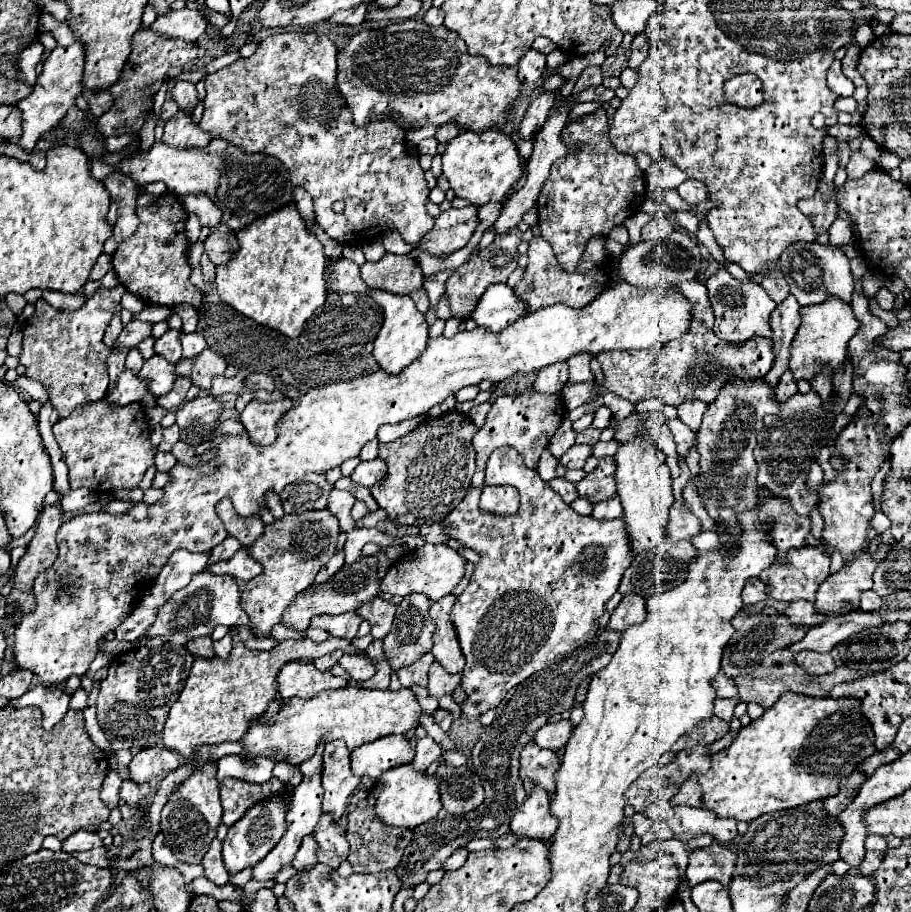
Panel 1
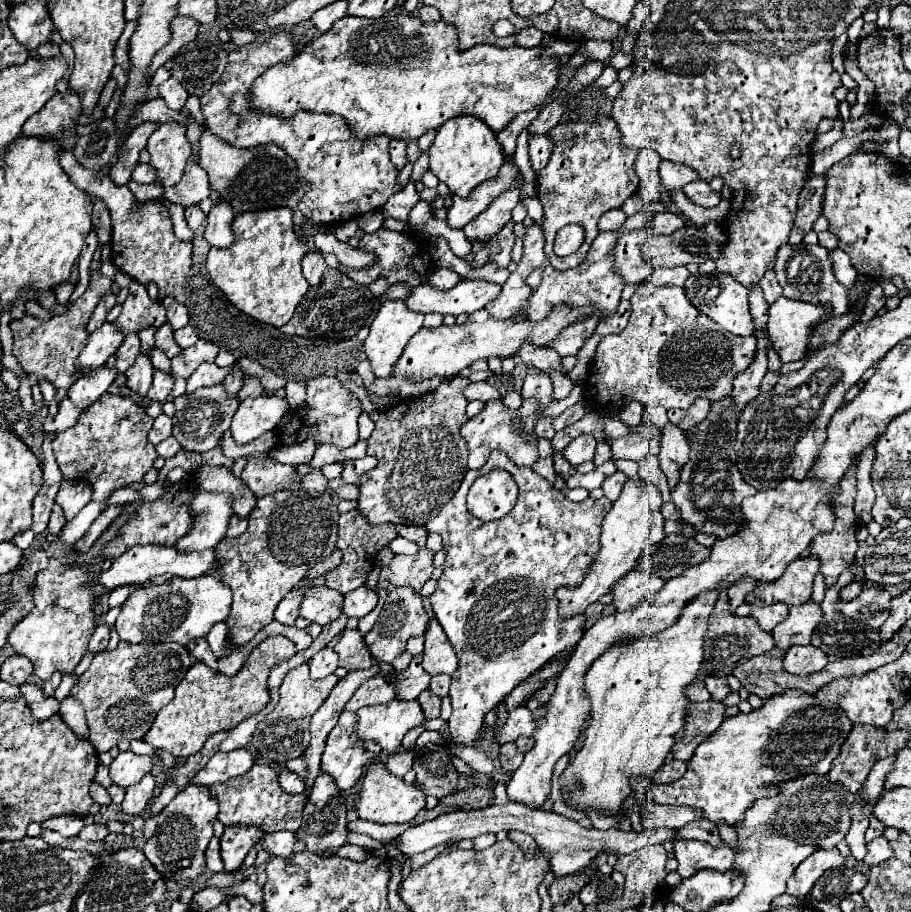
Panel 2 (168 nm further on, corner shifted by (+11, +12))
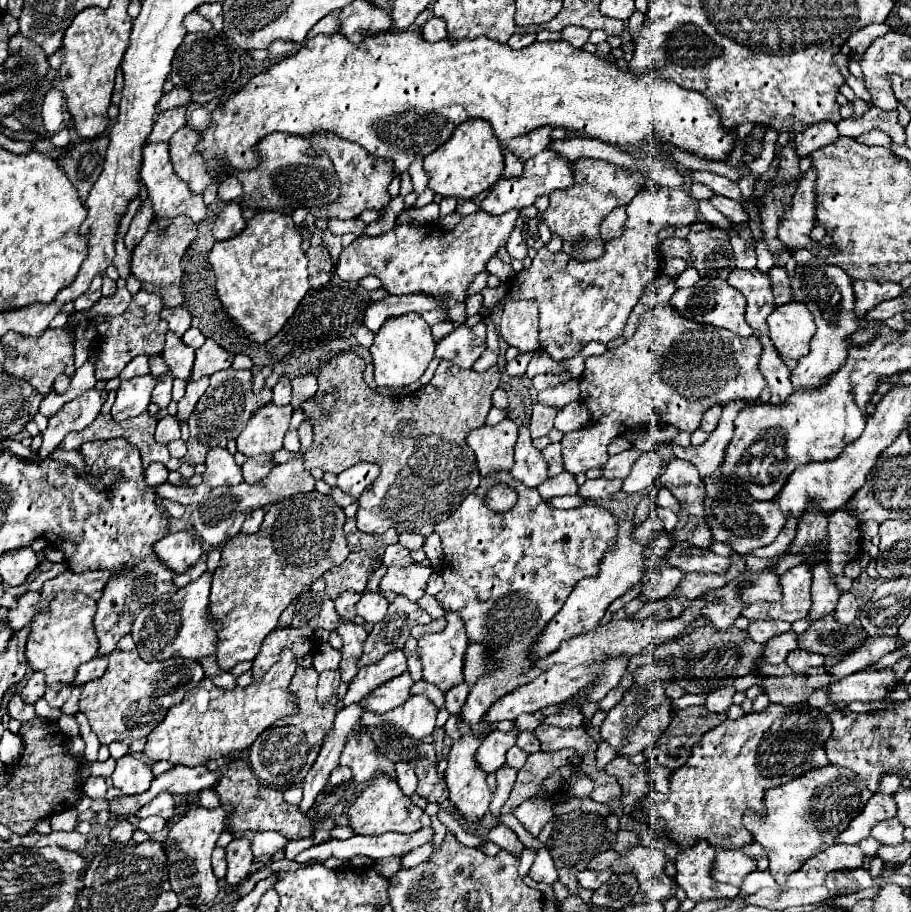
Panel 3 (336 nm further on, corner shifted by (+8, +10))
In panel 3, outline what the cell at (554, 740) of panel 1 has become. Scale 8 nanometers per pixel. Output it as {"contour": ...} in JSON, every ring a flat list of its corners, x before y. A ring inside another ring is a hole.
{"contour":[[516,729,510,733,492,731,478,747,474,759,484,773,494,773,506,763,506,751,516,743]]}

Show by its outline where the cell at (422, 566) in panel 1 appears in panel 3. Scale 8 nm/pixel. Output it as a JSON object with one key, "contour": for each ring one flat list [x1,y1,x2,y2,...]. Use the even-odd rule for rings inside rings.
{"contour":[[416,563,404,569,390,567,380,581,380,591,390,591,396,595,404,595,410,601,418,601,426,593,430,573,432,567,422,567]]}

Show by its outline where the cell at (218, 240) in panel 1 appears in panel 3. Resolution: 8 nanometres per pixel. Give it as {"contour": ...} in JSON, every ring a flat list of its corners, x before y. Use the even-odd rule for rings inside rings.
{"contour":[[230,201,230,203,220,211,220,215,218,215,216,223,214,223,212,233,214,233,214,237,216,237,218,241,224,241,224,239,228,239,228,237,238,235,244,227,246,227,246,221,244,221,244,217,242,217,242,207,240,207,238,203]]}

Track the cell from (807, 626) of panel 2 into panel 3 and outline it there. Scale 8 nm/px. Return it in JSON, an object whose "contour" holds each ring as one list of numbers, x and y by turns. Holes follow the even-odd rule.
{"contour":[[788,631,788,633,782,633,778,637,772,637,772,641,768,641,768,645,764,645,764,653,762,653,762,659,770,665,778,665,782,661,786,661,786,655,796,649,796,633]]}

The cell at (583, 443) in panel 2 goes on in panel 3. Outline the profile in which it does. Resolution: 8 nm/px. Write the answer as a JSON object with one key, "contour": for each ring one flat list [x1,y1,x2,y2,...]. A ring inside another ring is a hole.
{"contour":[[658,305,642,313,636,333,620,347,608,349,600,357,586,359,584,373,580,377,580,395,590,411,586,427,570,431,562,437,564,469,570,473,586,473,588,469,602,469,608,461,608,443,626,433,628,427,638,427,650,421,674,425,680,431,694,433,700,427,700,417,712,405,726,405,728,401,758,401,766,387,764,375,758,369,762,355,762,343,758,337,740,337,732,331,694,323,682,319,670,305]]}

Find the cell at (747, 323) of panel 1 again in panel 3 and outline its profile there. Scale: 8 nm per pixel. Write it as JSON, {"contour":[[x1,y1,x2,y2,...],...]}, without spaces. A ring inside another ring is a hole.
{"contour":[[700,279,696,285,688,287,688,289,678,289,672,299,670,299,672,309,676,309,682,317,692,319,696,323,706,323,712,327,720,327,720,329,728,329,740,337,748,337,752,335,752,327,746,323,744,319,744,309,746,309,746,301,744,297,732,289,724,279]]}

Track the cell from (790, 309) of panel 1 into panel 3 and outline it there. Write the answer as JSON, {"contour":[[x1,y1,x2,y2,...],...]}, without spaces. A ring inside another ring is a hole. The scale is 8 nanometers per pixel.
{"contour":[[736,401,736,403,724,405,722,419,720,419,718,427,708,435,706,443,698,445,698,447,692,447,692,445,690,447,672,447,674,455,696,465,702,479,712,475,724,457,724,449,734,433,734,419,740,413,740,409,744,409,744,405,746,405,746,401]]}

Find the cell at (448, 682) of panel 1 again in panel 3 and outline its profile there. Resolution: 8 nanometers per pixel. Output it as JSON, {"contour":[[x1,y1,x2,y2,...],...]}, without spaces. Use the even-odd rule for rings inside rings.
{"contour":[[402,673,386,683,382,683,378,689,368,693,368,697,362,697,358,705,364,705,364,711,370,713,386,713,390,709,396,709,410,697,410,687,412,687,412,677,410,673]]}

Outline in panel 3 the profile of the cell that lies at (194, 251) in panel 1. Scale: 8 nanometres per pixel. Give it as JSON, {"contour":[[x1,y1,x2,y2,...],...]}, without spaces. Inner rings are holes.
{"contour":[[148,143,144,147,144,163,142,163,142,181,148,189,148,197,154,211,154,221,160,229,166,229,174,217,188,215,194,223,200,223,206,217,206,205,202,201,202,195,196,195,190,191,190,187,174,173,174,167,170,163,168,143]]}

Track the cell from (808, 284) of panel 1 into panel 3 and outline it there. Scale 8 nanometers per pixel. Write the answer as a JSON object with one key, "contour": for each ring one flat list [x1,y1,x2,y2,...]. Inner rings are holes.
{"contour":[[834,265,812,267,796,267,796,275,792,279,794,301,804,303,818,325,816,335,810,341,810,353,798,359,798,365,790,371,790,381,796,389,814,389,824,385,824,381,844,365,848,357,848,341,852,333,856,333,858,321,854,315,854,295,852,295,852,279,844,273,844,269]]}

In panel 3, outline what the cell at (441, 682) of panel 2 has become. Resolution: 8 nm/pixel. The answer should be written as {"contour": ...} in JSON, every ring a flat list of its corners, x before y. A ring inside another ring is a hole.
{"contour":[[460,683,456,687,452,687,448,693,446,693,446,709,452,713,452,715,458,715,462,705,464,705,464,699,468,697,468,685,466,683]]}

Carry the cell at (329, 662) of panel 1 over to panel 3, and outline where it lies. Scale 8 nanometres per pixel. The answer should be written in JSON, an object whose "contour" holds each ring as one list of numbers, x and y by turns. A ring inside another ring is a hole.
{"contour":[[324,671,324,673,320,673,318,701,322,705,326,705,338,693,338,685,340,685,340,671]]}

